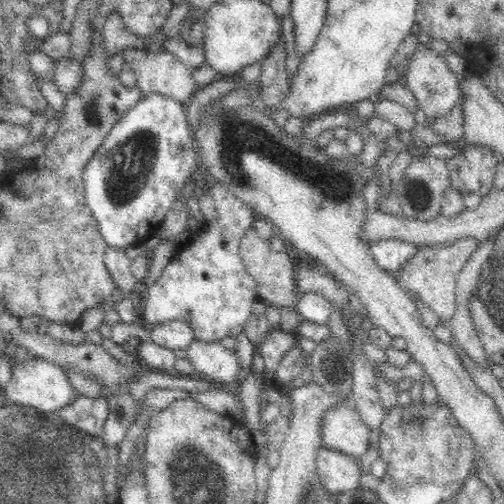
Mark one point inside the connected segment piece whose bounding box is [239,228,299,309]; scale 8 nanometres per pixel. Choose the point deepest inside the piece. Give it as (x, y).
(273, 271)

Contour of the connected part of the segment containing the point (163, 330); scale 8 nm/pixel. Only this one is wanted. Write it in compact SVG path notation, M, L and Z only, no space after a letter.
M186 321L161 322L150 330L150 338L154 344L170 350L187 350L195 339L190 325Z

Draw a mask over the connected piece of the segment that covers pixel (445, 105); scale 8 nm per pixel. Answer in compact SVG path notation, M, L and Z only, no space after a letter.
M418 45L410 64L408 64L407 87L416 99L428 121L444 118L456 106L461 97L459 80L448 69L444 56L434 53L430 45Z

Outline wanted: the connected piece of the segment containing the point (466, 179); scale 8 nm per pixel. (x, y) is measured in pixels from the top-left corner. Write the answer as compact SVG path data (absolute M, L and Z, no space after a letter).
M474 147L446 160L450 186L460 192L475 192L482 199L494 187L494 175L500 164L492 152Z

